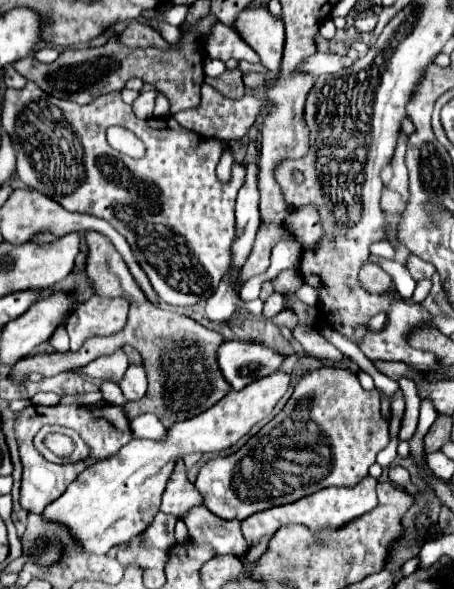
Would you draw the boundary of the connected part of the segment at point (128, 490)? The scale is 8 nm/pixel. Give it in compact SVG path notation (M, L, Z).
M278 370L272 376L264 376L248 384L244 390L230 390L220 402L198 416L174 422L164 440L132 438L132 442L122 446L112 458L86 468L58 500L46 506L44 516L66 524L90 552L110 552L112 548L128 542L132 536L144 532L144 526L154 520L160 510L162 492L178 460L188 454L212 454L234 446L254 424L272 412L278 400L286 394L288 384L290 376Z

